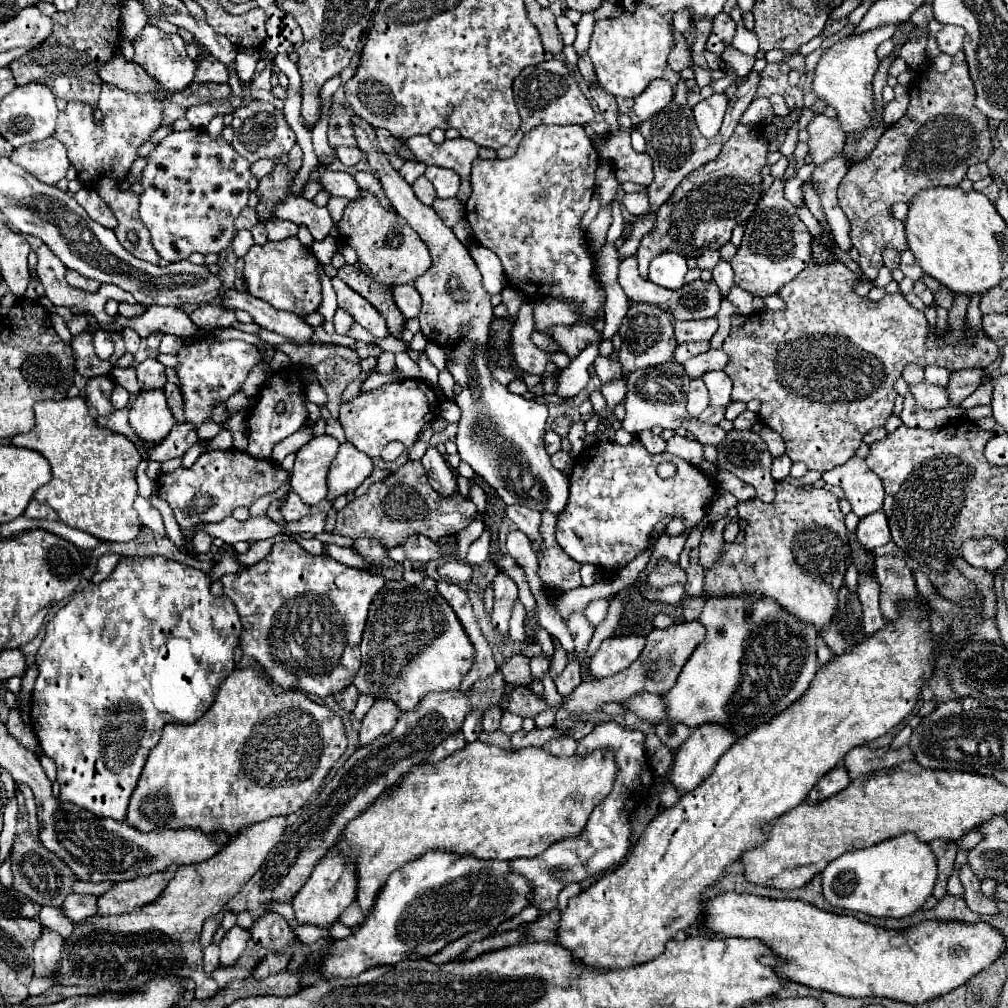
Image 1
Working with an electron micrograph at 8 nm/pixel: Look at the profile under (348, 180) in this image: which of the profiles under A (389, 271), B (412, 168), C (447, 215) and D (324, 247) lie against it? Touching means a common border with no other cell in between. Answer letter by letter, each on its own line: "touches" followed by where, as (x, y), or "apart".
A: touches (358, 199)
B: apart
C: apart
D: apart

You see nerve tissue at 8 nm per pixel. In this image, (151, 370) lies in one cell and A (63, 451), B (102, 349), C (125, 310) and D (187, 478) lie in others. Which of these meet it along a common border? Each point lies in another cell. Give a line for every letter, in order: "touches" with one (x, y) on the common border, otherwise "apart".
A: apart
B: apart
C: apart
D: apart

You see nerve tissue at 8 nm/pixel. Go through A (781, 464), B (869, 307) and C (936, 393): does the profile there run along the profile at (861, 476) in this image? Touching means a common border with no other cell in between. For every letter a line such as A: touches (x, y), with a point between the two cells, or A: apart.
A: apart
B: touches (839, 465)
C: apart

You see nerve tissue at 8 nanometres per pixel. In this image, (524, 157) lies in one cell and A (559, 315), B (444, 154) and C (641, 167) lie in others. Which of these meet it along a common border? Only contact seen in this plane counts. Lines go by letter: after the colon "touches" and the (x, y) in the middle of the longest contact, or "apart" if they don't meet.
A: touches (552, 298)
B: touches (470, 179)
C: touches (595, 148)

